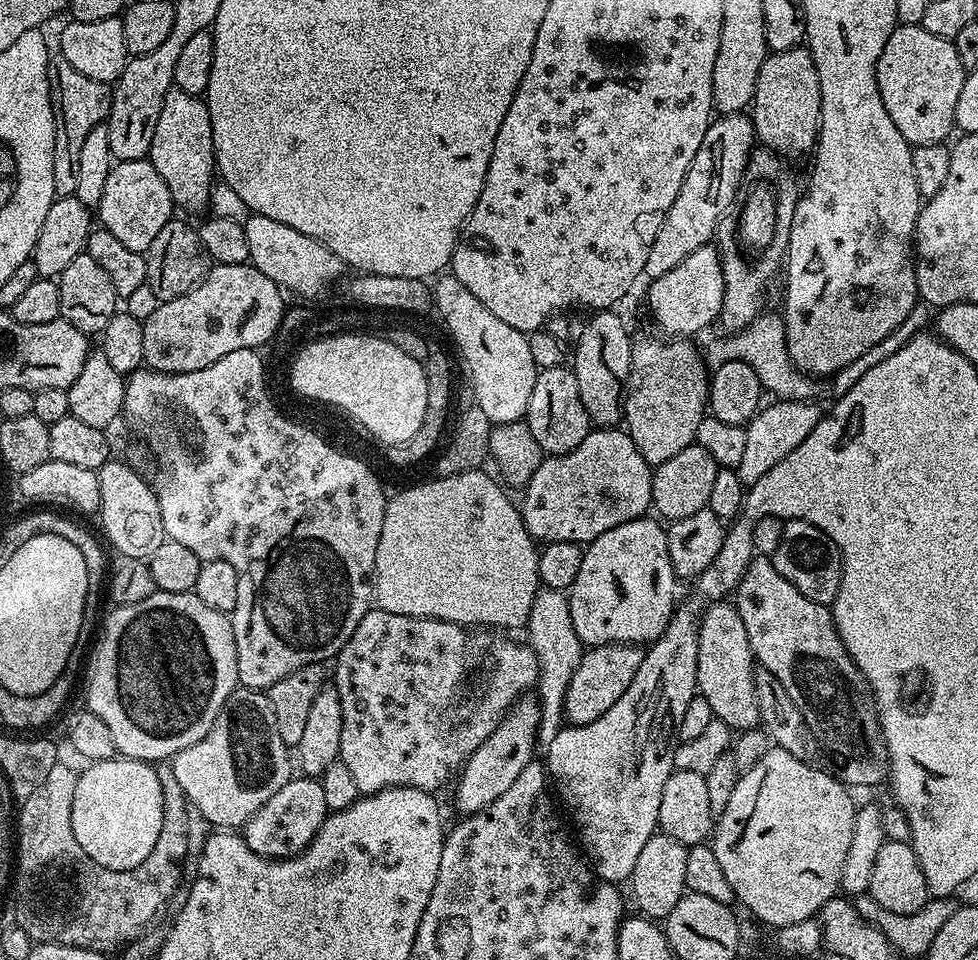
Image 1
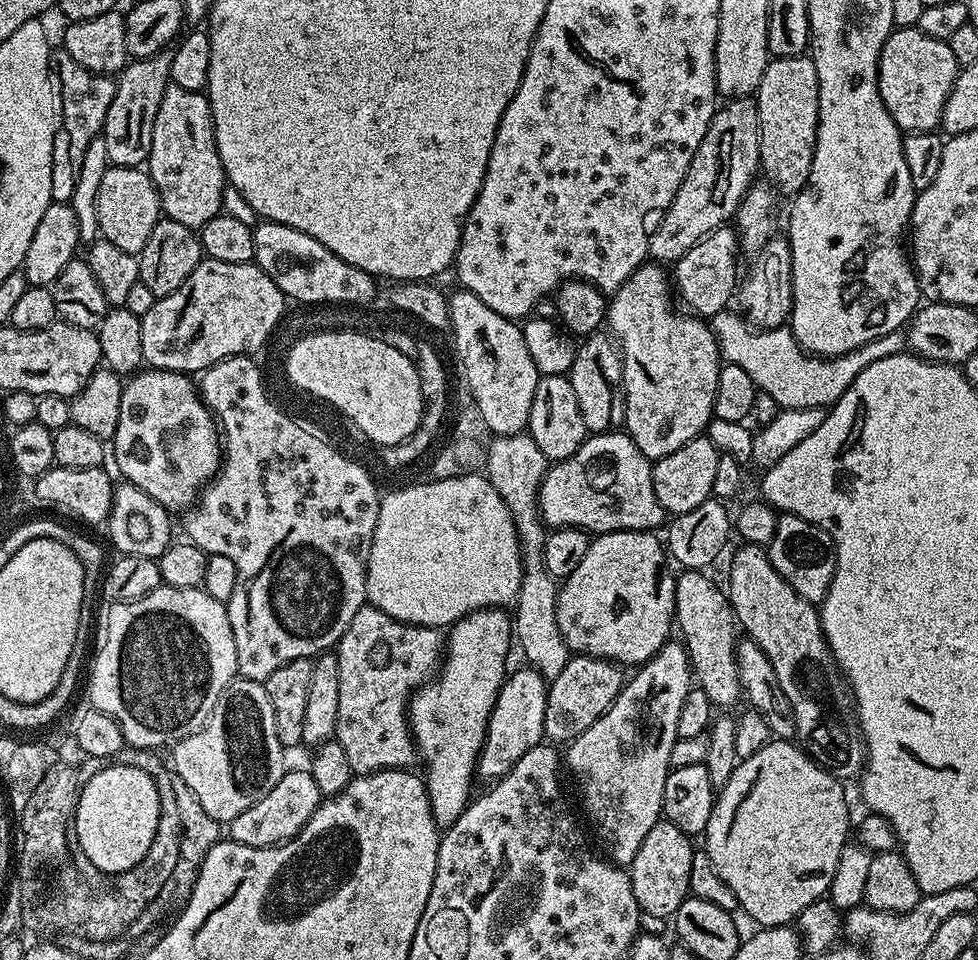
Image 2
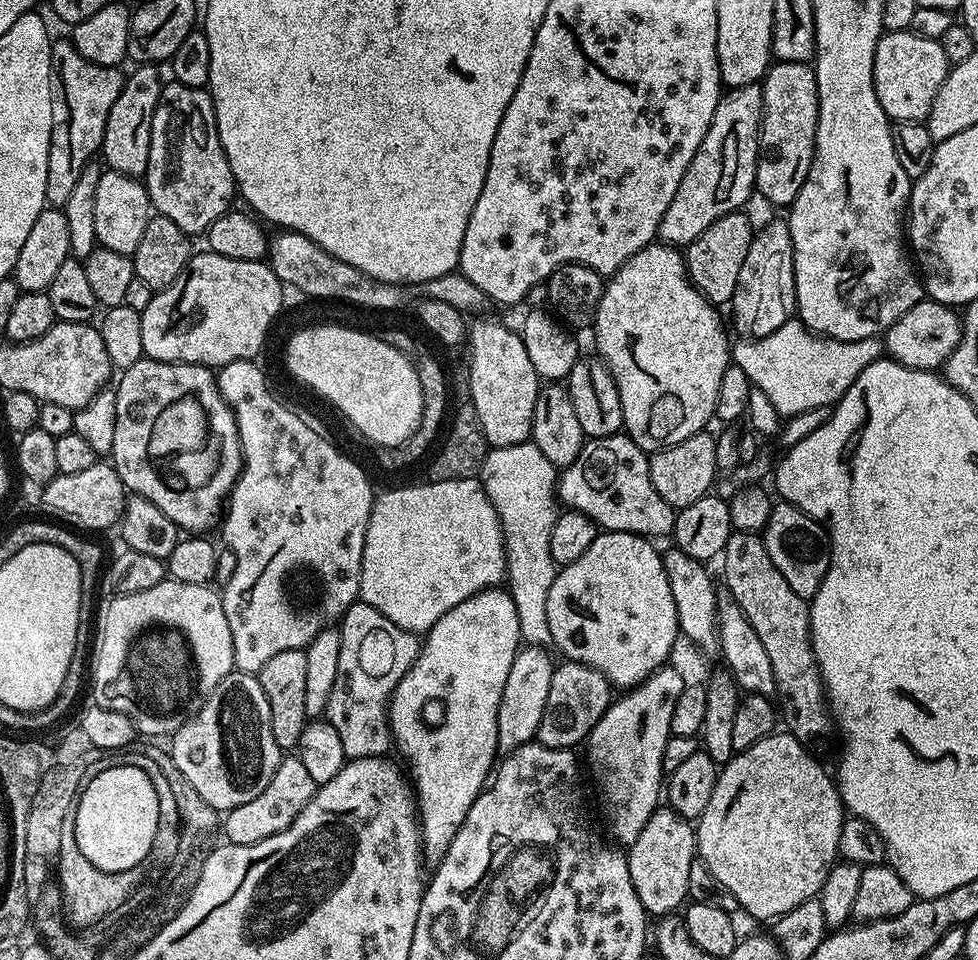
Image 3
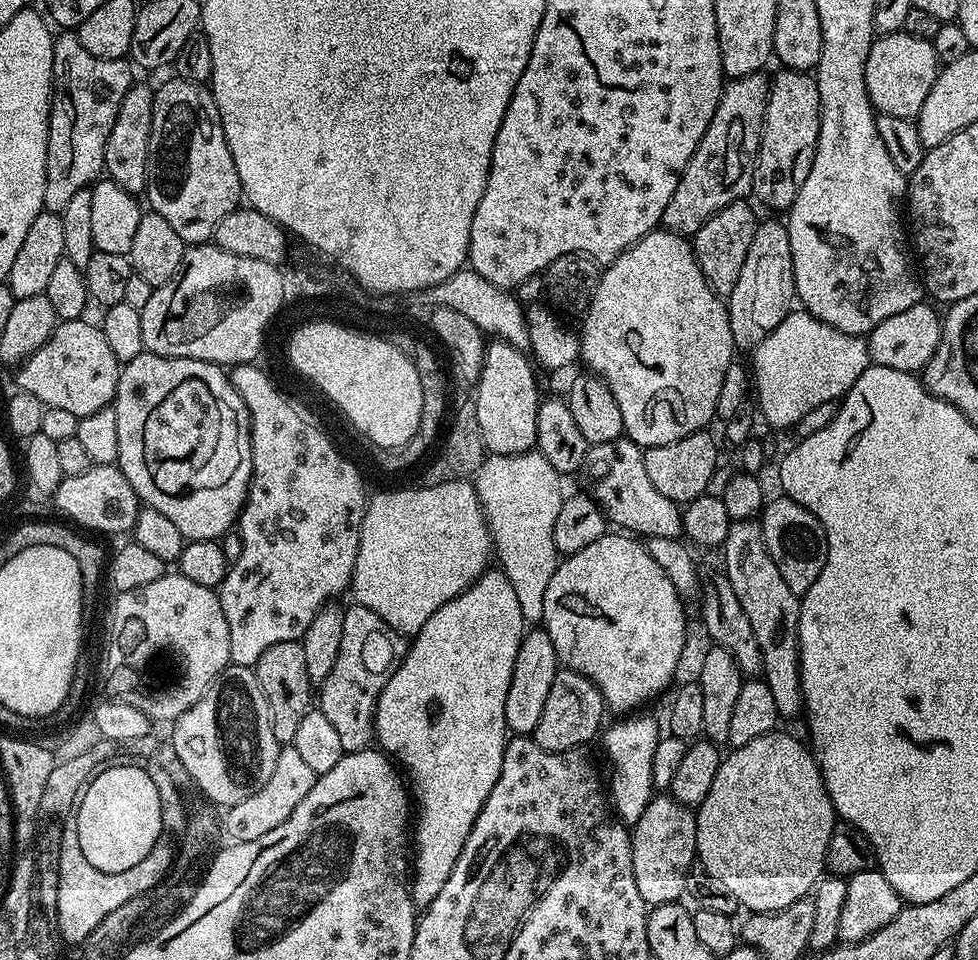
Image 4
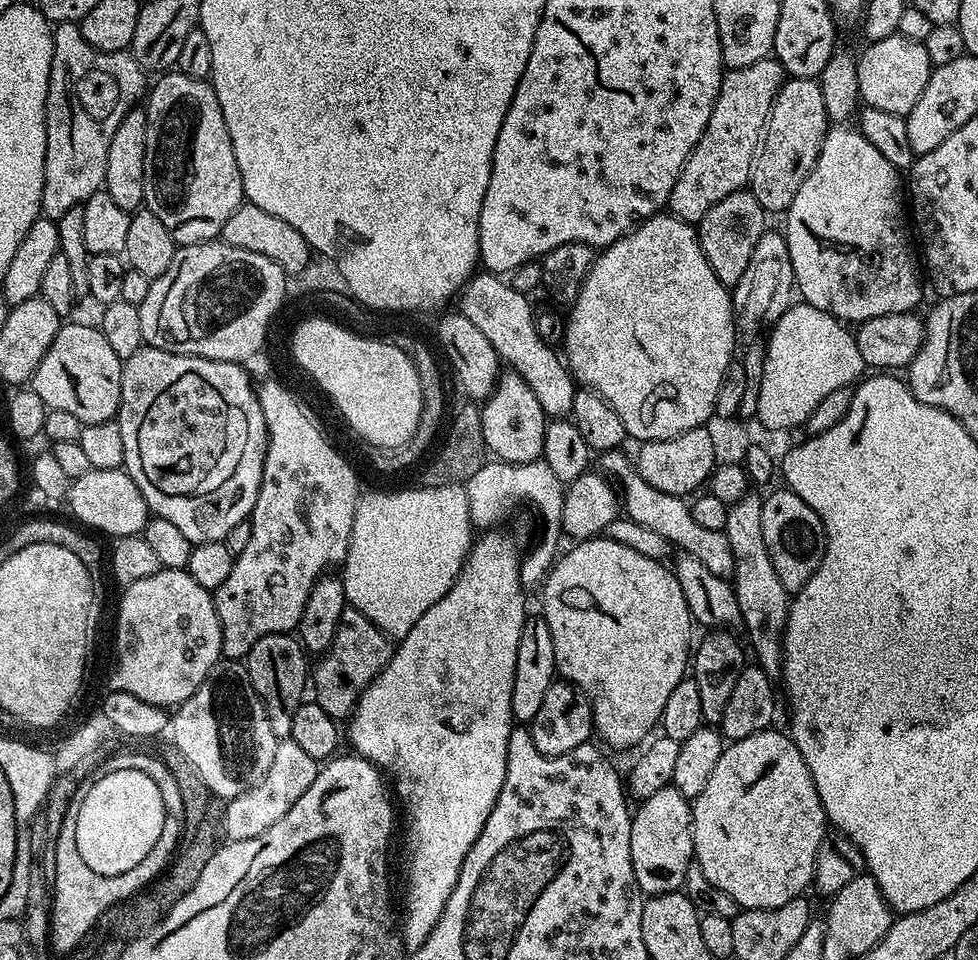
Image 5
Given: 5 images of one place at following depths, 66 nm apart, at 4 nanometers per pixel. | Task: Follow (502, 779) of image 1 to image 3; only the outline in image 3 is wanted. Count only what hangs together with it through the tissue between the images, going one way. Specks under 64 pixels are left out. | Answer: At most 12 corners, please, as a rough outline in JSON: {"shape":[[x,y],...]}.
{"shape":[[521,647],[498,706],[497,749],[536,740],[554,667]]}

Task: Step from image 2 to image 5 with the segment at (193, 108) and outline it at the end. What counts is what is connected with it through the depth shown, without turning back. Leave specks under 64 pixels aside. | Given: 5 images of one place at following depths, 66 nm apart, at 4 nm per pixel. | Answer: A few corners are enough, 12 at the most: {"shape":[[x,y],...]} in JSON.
{"shape":[[208,80],[146,96],[144,203],[177,246],[245,203]]}

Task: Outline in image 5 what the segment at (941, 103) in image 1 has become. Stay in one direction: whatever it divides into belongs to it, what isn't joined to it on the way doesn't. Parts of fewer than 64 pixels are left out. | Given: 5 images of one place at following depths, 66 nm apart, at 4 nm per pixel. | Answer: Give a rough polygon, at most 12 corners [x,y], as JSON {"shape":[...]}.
{"shape":[[897,34],[856,60],[860,100],[908,116],[934,66]]}

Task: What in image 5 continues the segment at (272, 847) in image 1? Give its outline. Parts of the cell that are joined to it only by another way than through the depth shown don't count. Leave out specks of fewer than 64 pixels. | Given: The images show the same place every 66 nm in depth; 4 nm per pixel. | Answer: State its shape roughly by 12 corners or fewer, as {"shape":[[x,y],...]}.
{"shape":[[281,739],[270,770],[223,805],[229,841],[266,834],[321,765]]}

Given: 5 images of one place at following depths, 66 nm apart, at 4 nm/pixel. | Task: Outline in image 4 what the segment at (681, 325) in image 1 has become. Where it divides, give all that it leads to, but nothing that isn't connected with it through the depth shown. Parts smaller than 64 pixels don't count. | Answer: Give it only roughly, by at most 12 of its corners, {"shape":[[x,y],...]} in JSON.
{"shape":[[736,200],[690,243],[717,296],[734,290],[757,225]]}

